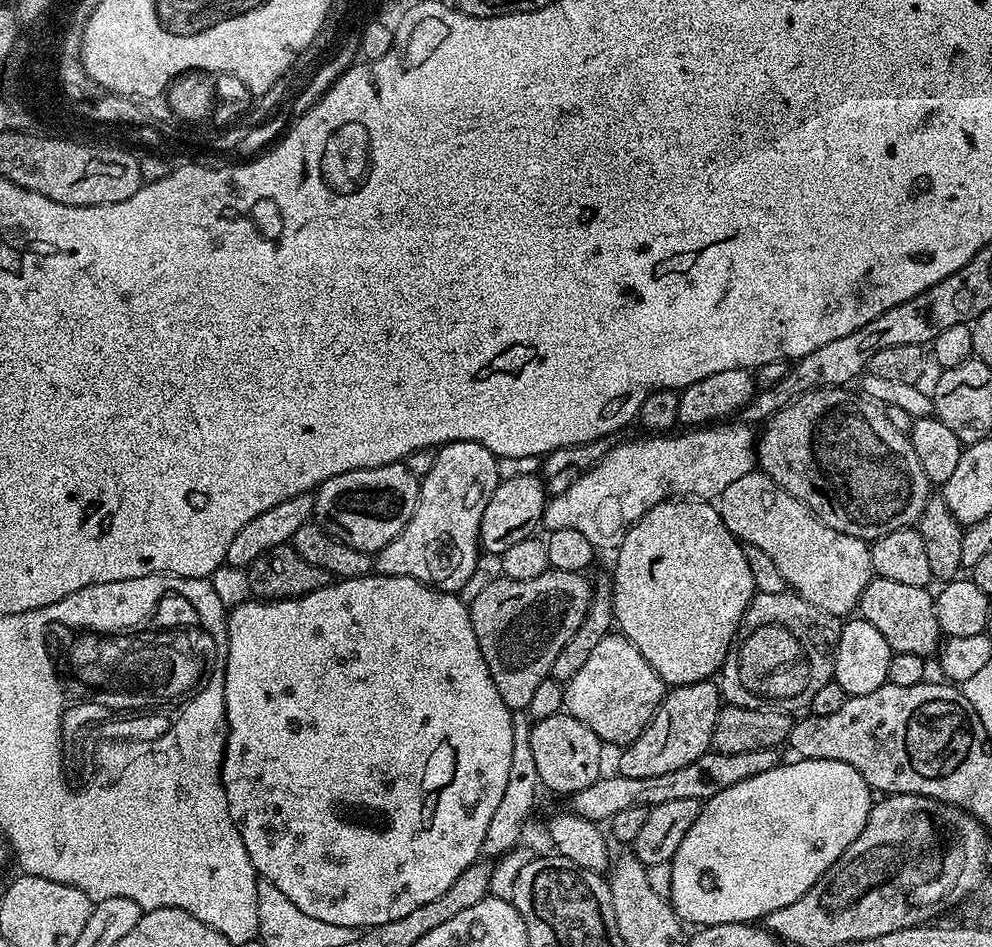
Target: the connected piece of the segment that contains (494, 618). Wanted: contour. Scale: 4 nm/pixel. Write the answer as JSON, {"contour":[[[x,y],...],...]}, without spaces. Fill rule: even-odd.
{"contour":[[[549,568],[547,572],[538,574],[538,578],[530,578],[526,582],[507,578],[492,580],[485,588],[478,589],[476,597],[470,600],[468,613],[474,626],[474,638],[478,638],[478,646],[482,650],[482,658],[486,658],[490,678],[494,678],[494,686],[498,686],[498,694],[502,694],[502,702],[506,702],[508,708],[528,709],[530,697],[538,687],[538,682],[549,679],[554,658],[558,658],[562,646],[566,646],[574,630],[582,626],[582,618],[586,616],[594,591],[593,585],[588,585],[588,578],[578,572]]]}

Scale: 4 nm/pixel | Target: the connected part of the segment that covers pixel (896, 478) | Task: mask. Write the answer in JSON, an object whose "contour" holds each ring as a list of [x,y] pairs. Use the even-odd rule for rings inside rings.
{"contour":[[[847,387],[815,388],[812,392],[803,392],[795,400],[788,401],[788,404],[782,410],[775,412],[763,425],[764,433],[762,431],[759,433],[756,442],[756,462],[759,471],[765,472],[779,488],[801,500],[823,524],[838,530],[842,534],[850,534],[860,540],[871,542],[890,534],[894,530],[913,527],[923,514],[923,508],[929,500],[930,485],[926,474],[922,474],[922,465],[918,462],[918,454],[914,454],[911,439],[905,433],[899,432],[890,422],[890,418],[886,418],[884,408],[855,391],[853,391],[854,393],[848,391],[852,390]]]}

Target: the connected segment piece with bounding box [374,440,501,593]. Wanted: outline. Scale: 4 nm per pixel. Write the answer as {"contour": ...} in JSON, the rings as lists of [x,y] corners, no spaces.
{"contour":[[[465,440],[443,445],[437,451],[430,474],[426,474],[420,480],[418,502],[414,506],[410,522],[385,548],[375,553],[375,571],[382,576],[414,578],[418,582],[436,588],[439,592],[459,593],[460,588],[466,587],[471,582],[472,575],[476,572],[476,563],[479,562],[480,556],[482,557],[480,546],[482,510],[486,510],[490,494],[494,494],[500,482],[496,456],[490,450],[486,450],[486,446]]]}

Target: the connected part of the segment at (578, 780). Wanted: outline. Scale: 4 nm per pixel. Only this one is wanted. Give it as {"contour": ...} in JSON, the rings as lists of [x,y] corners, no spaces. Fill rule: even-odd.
{"contour":[[[564,710],[550,714],[550,718],[537,720],[531,726],[533,728],[527,733],[530,749],[534,754],[537,778],[545,789],[548,787],[552,792],[571,794],[586,790],[586,786],[600,779],[600,759],[603,758],[605,749],[598,734],[594,734],[590,726],[578,722],[578,718],[569,716]]]}

